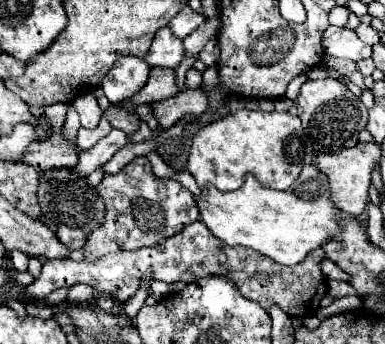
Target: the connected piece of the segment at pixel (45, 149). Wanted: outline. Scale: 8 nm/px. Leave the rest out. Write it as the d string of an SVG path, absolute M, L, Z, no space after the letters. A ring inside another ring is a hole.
M55 133L45 141L31 143L21 155L21 163L35 167L37 171L47 169L71 169L77 163L79 149L71 149L63 133Z

